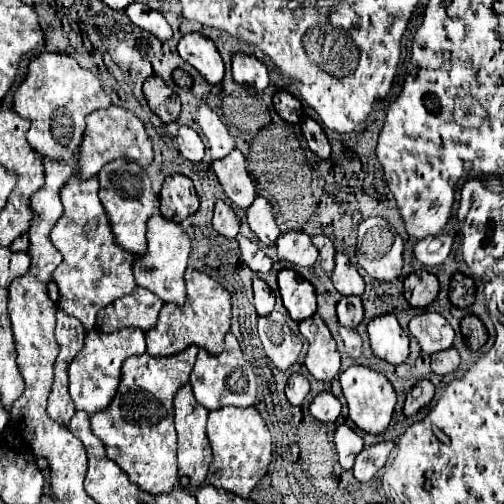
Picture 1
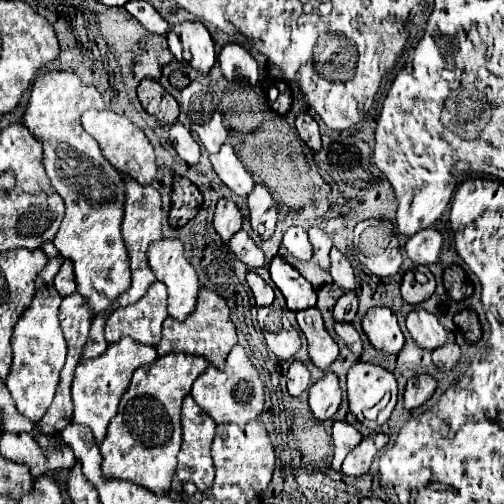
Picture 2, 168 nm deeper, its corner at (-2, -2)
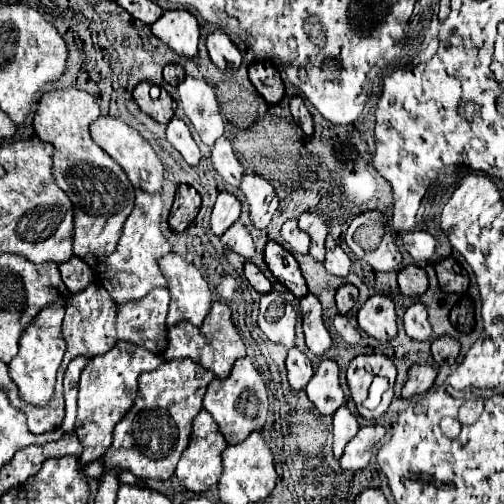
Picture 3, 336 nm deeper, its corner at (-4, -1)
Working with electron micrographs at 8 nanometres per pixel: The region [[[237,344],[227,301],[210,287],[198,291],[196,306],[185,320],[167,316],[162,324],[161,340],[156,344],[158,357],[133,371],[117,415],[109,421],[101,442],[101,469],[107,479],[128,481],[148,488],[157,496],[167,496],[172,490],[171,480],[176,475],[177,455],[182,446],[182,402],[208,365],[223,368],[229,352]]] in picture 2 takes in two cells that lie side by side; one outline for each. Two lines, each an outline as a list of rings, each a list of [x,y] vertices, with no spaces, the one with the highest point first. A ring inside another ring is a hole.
[[[202,287],[198,291],[198,300],[193,312],[183,321],[175,320],[171,315],[162,324],[162,336],[156,344],[158,356],[173,352],[196,354],[204,357],[214,368],[223,368],[231,349],[238,344],[235,325],[230,318],[230,311],[225,298],[212,291],[210,287]]]
[[[173,352],[158,356],[151,364],[139,366],[133,371],[129,387],[125,390],[118,406],[117,415],[109,421],[104,440],[100,445],[102,454],[102,472],[107,479],[128,481],[148,488],[157,496],[167,496],[171,489],[171,480],[176,475],[177,455],[182,446],[182,426],[180,415],[182,402],[190,395],[192,384],[206,371],[209,362],[196,354]]]

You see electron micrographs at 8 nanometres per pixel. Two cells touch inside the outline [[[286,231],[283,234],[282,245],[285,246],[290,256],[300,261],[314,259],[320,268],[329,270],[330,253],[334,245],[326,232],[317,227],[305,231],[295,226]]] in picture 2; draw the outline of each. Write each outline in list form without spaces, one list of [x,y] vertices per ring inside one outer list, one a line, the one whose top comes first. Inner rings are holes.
[[[289,228],[283,234],[282,245],[289,252],[288,254],[300,261],[313,259],[313,245],[308,238],[307,232],[303,228]]]
[[[312,227],[306,232],[311,245],[313,245],[313,259],[319,264],[320,268],[329,270],[331,265],[330,253],[334,248],[331,237],[317,227]]]

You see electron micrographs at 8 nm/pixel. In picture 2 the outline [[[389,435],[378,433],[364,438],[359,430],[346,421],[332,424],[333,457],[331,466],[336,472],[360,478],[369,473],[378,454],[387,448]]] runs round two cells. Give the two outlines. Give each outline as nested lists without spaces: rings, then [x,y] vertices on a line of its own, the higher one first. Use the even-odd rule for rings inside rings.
[[[346,421],[332,424],[333,457],[331,466],[336,472],[342,472],[343,462],[364,437],[359,430]]]
[[[378,433],[373,437],[364,438],[345,458],[342,473],[355,478],[369,473],[370,466],[375,464],[378,454],[387,448],[388,442],[387,433]]]

